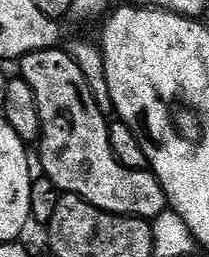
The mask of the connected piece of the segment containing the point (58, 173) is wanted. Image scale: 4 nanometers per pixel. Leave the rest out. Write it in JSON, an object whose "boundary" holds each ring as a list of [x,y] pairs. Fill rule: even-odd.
{"boundary":[[[64,48],[39,50],[30,52],[26,57],[19,59],[19,77],[24,78],[38,92],[44,90],[80,90],[77,94],[56,94],[52,98],[53,106],[45,105],[40,116],[40,162],[44,165],[44,174],[57,186],[57,191],[73,194],[90,204],[94,208],[105,210],[111,214],[125,214],[128,218],[147,218],[156,220],[163,210],[169,209],[168,198],[164,194],[162,184],[152,173],[151,169],[131,170],[123,166],[116,159],[112,151],[112,138],[108,135],[109,119],[100,111],[94,96],[88,91],[86,76],[82,76],[82,68],[73,60],[71,53]]]}

